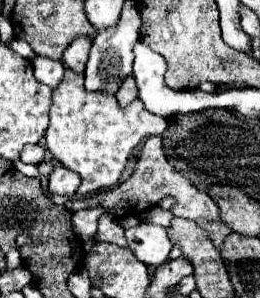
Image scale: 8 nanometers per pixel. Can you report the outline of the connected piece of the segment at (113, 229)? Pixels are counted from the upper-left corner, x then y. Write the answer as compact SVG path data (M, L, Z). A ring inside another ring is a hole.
M149 137L143 145L143 151L137 159L137 165L135 165L135 171L133 175L117 185L117 187L111 187L99 195L93 195L93 197L87 197L87 199L73 199L73 201L67 201L65 207L69 211L81 211L81 209L89 209L89 207L103 207L103 215L99 217L99 241L105 241L105 243L115 243L119 247L125 247L127 241L125 241L125 235L123 235L123 227L117 225L121 217L127 217L127 215L141 215L143 211L159 205L161 199L165 197L173 197L175 199L175 205L171 207L171 213L175 217L185 217L185 219L209 219L209 221L219 221L219 211L217 211L217 205L215 201L205 193L205 191L199 191L195 189L187 177L183 177L179 171L175 171L171 167L171 163L167 161L165 153L163 153L163 145L161 145L161 137Z

